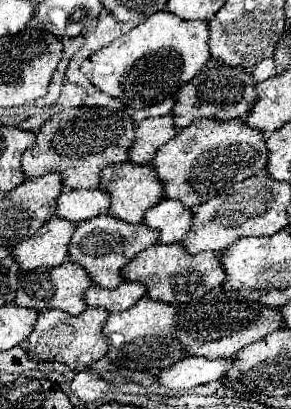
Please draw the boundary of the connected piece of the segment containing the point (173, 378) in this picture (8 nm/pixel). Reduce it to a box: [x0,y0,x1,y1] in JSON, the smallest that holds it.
[156,356,232,392]

